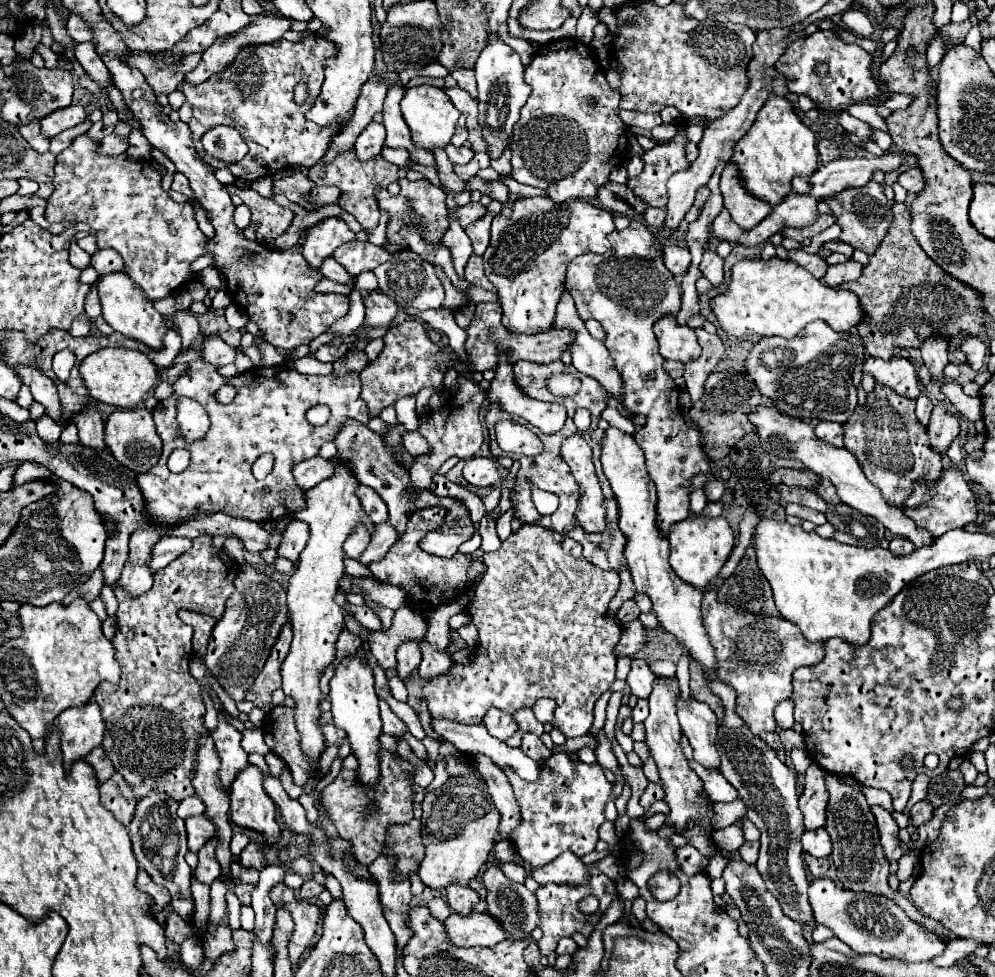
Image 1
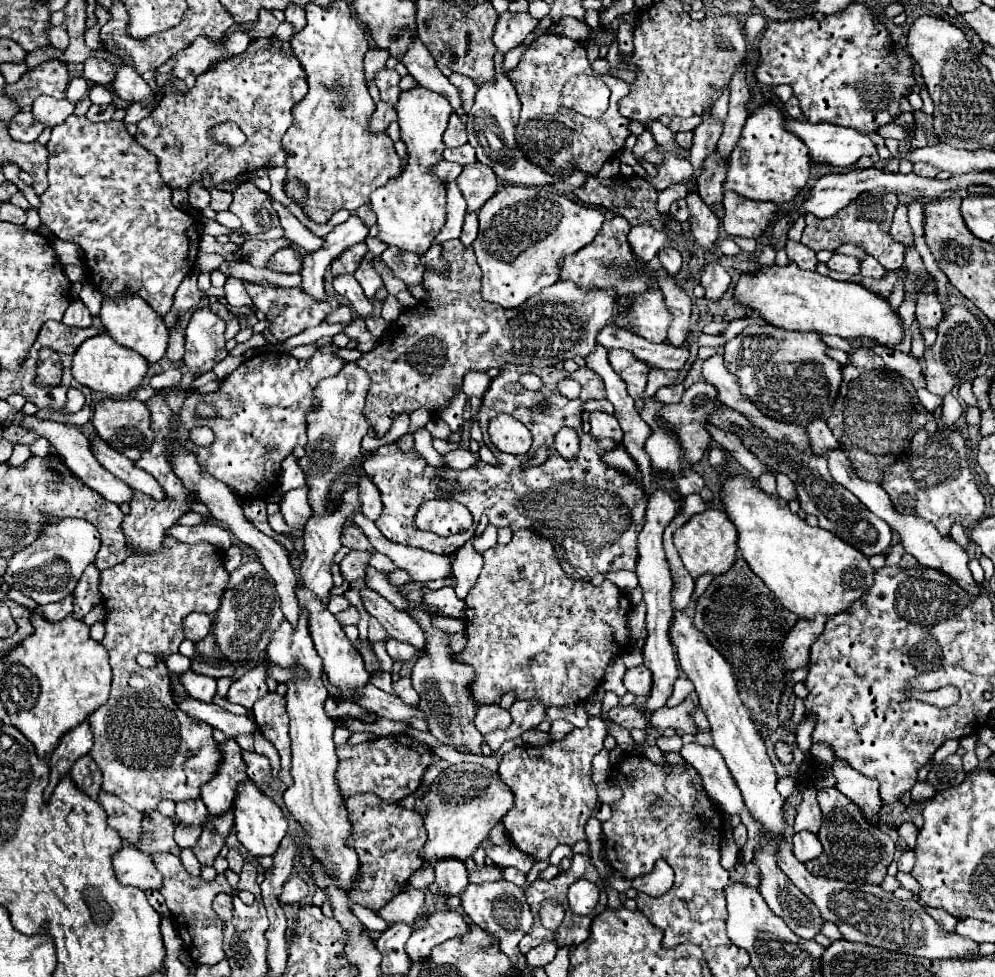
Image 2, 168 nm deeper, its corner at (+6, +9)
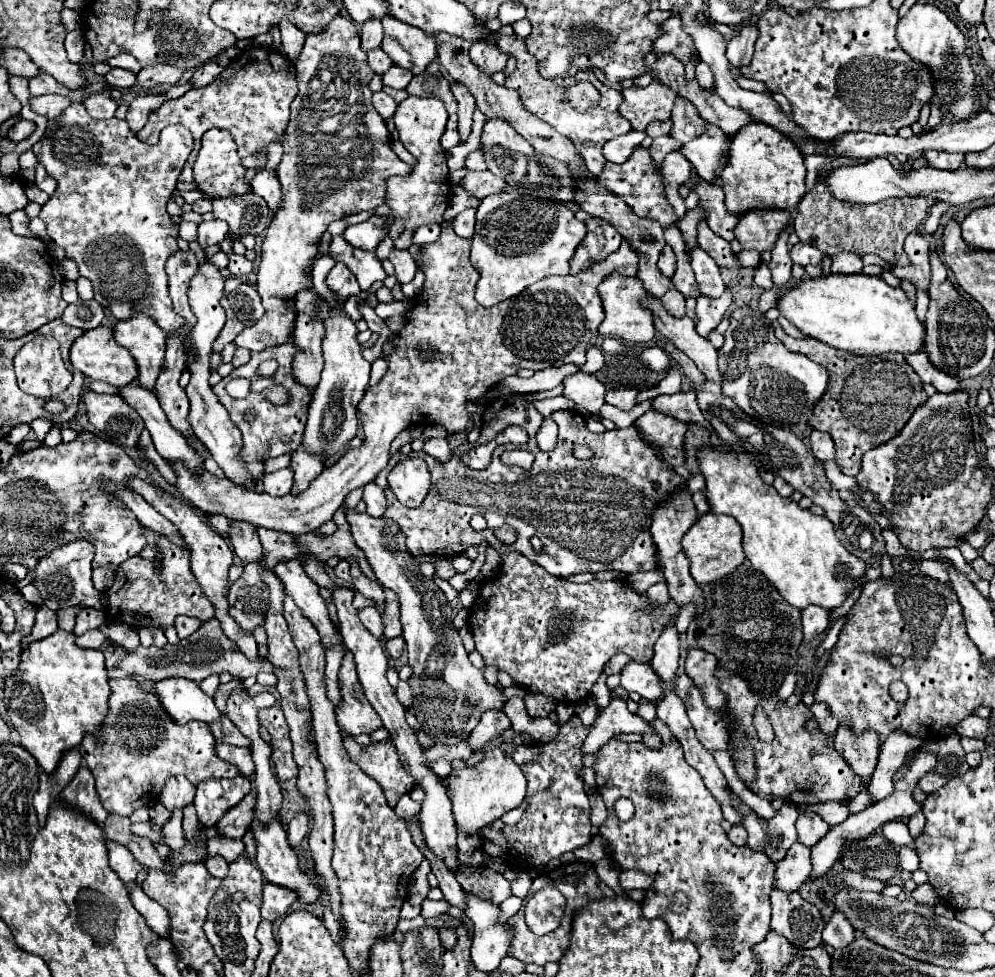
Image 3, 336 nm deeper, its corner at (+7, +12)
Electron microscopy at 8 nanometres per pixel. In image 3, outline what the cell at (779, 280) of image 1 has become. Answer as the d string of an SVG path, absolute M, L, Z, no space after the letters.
M806 276L798 280L792 290L778 296L776 308L804 336L812 336L824 344L848 350L852 354L912 354L918 352L924 342L924 326L914 314L914 304L906 298L902 288L890 288L878 276Z

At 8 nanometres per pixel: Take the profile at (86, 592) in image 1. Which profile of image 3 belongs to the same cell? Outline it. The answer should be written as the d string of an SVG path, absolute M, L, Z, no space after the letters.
M46 604L38 606L38 612L36 612L36 622L34 622L34 628L30 632L30 636L26 636L22 648L26 648L30 642L34 640L40 640L40 638L46 638L50 634L54 634L58 630L58 620L56 620L56 612L50 610Z

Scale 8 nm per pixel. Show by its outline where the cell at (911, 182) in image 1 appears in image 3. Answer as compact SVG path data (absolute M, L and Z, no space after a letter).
M926 150L923 155L928 166L938 170L956 170L962 166L962 160L964 160L964 154L948 154L948 152L936 152L936 150Z

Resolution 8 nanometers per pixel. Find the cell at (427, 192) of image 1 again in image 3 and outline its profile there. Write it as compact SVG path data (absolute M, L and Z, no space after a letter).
M408 96L398 104L394 112L394 124L404 148L416 158L412 172L408 176L394 176L386 180L386 206L394 216L404 220L404 230L394 238L394 246L408 250L414 238L414 232L422 224L442 224L444 212L450 206L450 170L446 164L446 152L440 146L440 136L446 130L448 112L444 102L436 96Z

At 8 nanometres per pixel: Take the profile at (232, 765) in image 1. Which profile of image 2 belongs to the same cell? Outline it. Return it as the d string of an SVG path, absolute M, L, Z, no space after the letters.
M229 739L219 745L223 753L223 763L215 777L201 785L201 799L209 811L209 815L221 815L233 807L233 799L237 797L237 787L247 779L245 763L241 759L241 747Z

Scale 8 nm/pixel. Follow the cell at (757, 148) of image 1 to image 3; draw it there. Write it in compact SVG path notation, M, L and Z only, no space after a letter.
M750 122L732 136L730 158L722 170L722 188L726 194L726 210L742 214L752 208L794 210L804 196L804 156L790 138L764 122Z

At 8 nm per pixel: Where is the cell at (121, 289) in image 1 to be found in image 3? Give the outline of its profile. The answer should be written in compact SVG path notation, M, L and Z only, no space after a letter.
M134 312L128 320L118 320L114 338L128 348L138 364L138 382L152 390L160 364L164 364L166 332L144 312Z

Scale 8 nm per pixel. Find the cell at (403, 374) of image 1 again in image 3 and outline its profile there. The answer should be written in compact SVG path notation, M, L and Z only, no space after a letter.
M442 228L442 234L436 242L424 246L424 256L418 258L418 262L424 266L426 282L424 288L412 306L412 318L408 318L402 332L398 332L392 340L392 352L388 354L388 370L380 378L376 386L370 386L360 402L360 422L364 430L364 442L360 448L348 450L334 466L324 468L324 472L310 484L310 488L302 494L286 494L280 498L268 496L266 492L250 492L226 478L216 478L214 474L206 472L202 468L202 478L194 478L188 468L184 468L180 462L170 462L174 472L178 474L178 490L186 500L190 500L196 508L200 508L206 514L222 514L232 520L244 520L250 524L258 524L272 530L282 530L288 534L306 534L316 528L320 528L324 522L332 520L334 512L340 508L342 500L356 488L366 486L372 482L378 472L388 464L390 458L390 442L408 426L430 426L430 424L442 424L448 432L460 432L468 426L470 414L464 408L466 400L476 402L488 388L498 384L502 378L516 374L520 368L530 370L544 370L550 366L562 366L562 364L576 364L582 366L586 362L586 350L596 344L598 332L596 328L604 320L604 308L598 294L598 286L602 280L606 280L610 274L620 276L636 276L640 254L630 246L628 240L622 240L622 246L608 256L608 260L600 264L592 264L592 268L578 272L576 276L548 276L542 282L532 284L528 290L520 292L518 296L504 300L492 308L484 308L474 298L474 288L478 282L478 272L470 264L470 240L460 238L454 234L452 228Z

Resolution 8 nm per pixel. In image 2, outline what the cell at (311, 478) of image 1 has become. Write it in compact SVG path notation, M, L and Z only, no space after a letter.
M289 455L283 461L283 469L281 469L281 475L279 475L279 489L283 493L287 493L287 491L303 487L303 485L305 485L305 475L303 475L301 467L297 465L297 457Z

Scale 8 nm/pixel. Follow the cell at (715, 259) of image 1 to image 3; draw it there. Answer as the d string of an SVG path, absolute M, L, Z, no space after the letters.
M730 288L724 290L724 294L720 298L708 298L708 296L698 296L698 304L696 304L696 330L700 332L700 336L708 336L710 330L714 330L724 312L728 310L728 306L732 304L732 292Z

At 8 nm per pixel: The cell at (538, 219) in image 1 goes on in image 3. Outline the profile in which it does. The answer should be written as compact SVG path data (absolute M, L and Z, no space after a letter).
M506 188L496 196L482 200L476 214L476 232L472 236L470 260L480 272L476 300L482 306L516 296L530 284L554 274L568 274L576 246L586 234L586 224L580 222L564 202L540 198L536 194Z

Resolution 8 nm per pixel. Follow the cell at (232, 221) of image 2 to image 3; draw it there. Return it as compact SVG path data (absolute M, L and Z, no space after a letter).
M208 220L198 226L198 242L204 248L222 242L226 234L228 234L228 224L224 224L222 220Z

